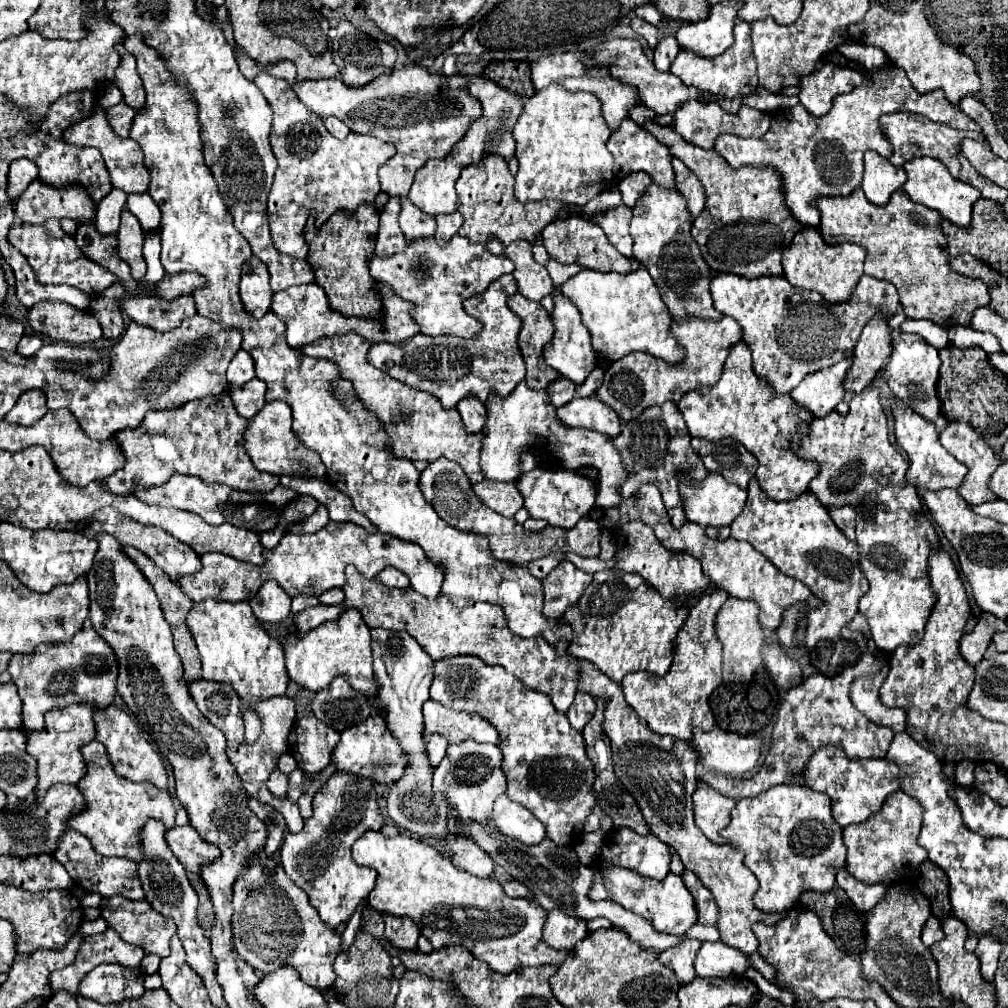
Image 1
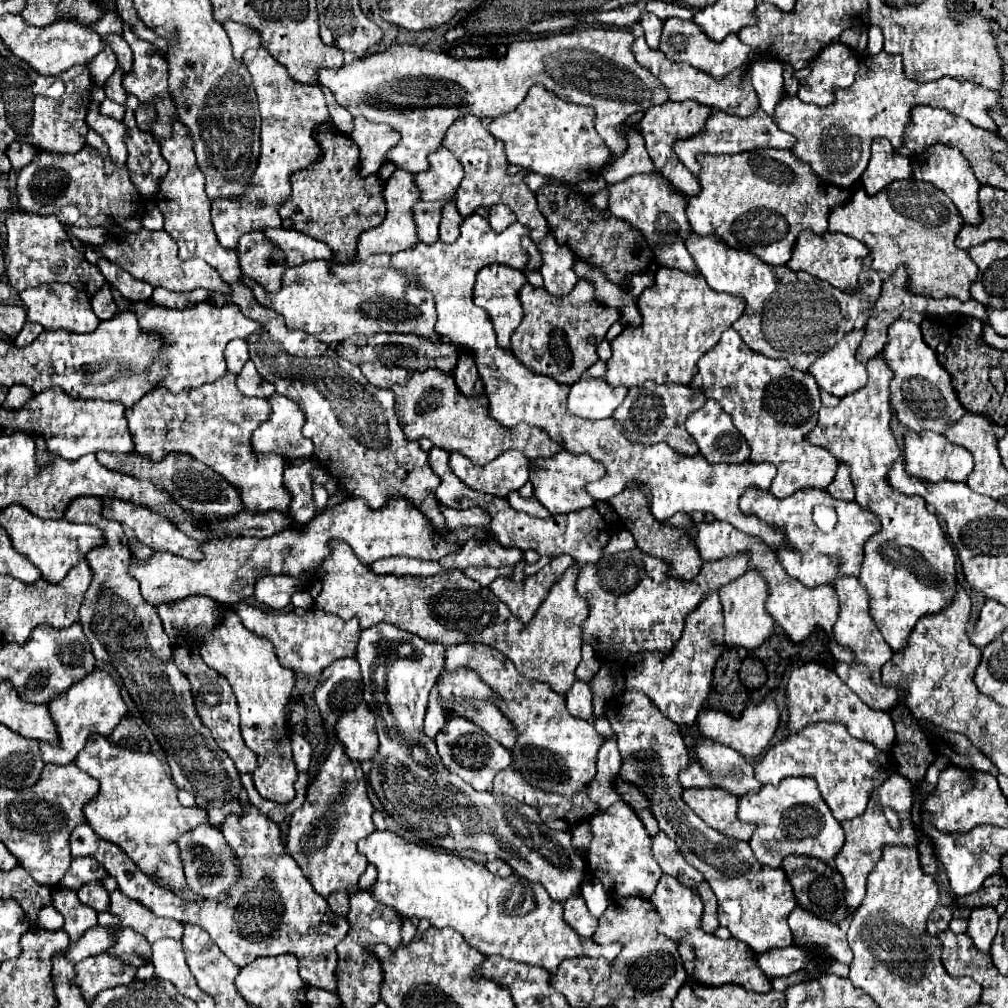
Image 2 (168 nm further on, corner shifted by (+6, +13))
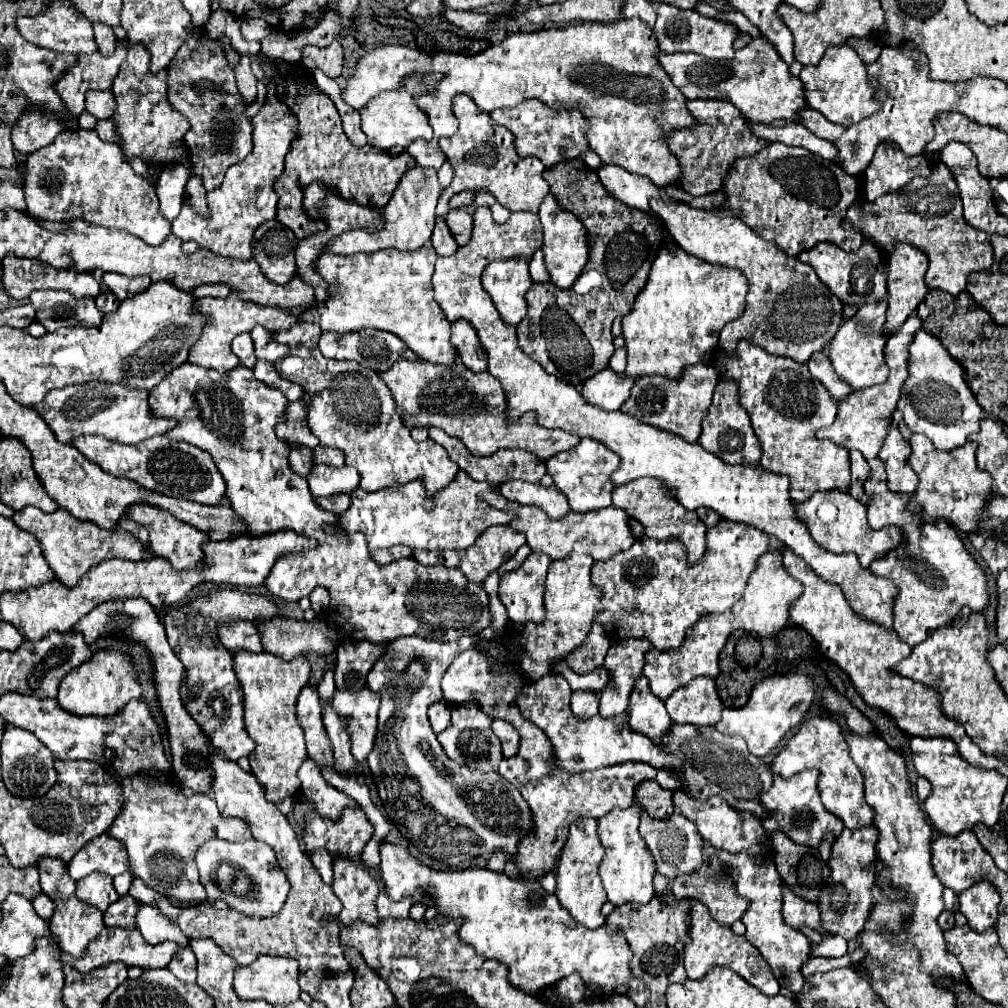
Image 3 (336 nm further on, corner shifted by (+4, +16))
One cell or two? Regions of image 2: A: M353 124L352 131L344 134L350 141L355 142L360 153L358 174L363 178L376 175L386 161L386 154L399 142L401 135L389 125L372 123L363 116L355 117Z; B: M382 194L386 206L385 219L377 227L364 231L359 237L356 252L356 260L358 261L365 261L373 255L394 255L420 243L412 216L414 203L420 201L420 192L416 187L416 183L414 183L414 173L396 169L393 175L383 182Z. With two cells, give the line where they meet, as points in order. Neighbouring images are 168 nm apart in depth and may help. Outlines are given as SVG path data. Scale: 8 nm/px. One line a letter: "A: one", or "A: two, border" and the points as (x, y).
A: one
B: one

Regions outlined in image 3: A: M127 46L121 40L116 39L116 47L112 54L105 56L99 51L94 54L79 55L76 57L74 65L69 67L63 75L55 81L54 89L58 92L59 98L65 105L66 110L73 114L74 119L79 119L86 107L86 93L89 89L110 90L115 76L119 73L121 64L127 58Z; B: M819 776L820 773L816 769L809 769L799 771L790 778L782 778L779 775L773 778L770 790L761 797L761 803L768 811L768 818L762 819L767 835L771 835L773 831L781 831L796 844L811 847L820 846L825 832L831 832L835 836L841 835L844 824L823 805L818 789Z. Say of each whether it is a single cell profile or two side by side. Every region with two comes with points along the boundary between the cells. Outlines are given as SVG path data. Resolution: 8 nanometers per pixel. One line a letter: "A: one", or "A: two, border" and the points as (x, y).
A: one
B: one

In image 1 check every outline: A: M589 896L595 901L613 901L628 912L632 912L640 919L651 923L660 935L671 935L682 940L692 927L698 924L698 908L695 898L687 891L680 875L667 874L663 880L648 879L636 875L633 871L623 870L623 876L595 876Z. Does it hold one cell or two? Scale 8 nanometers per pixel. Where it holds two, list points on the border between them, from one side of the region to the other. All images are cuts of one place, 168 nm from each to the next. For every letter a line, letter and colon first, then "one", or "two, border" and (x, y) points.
A: one

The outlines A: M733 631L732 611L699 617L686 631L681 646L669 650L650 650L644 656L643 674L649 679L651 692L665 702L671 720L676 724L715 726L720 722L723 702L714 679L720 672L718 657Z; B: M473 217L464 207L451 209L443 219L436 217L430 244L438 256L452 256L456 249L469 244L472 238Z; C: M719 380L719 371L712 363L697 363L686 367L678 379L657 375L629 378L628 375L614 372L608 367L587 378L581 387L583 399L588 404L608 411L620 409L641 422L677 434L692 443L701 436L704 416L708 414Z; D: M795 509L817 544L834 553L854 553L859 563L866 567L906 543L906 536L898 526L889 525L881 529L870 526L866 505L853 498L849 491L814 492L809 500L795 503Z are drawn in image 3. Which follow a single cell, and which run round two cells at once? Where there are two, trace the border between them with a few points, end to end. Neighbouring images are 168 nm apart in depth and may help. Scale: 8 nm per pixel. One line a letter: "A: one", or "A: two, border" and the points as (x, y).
A: two, border (713, 679), (706, 675), (698, 675), (686, 684), (678, 687), (664, 701)
B: two, border (444, 219), (450, 233), (458, 246)
C: two, border (636, 378), (635, 383), (630, 388), (628, 397), (620, 405), (620, 409)
D: one

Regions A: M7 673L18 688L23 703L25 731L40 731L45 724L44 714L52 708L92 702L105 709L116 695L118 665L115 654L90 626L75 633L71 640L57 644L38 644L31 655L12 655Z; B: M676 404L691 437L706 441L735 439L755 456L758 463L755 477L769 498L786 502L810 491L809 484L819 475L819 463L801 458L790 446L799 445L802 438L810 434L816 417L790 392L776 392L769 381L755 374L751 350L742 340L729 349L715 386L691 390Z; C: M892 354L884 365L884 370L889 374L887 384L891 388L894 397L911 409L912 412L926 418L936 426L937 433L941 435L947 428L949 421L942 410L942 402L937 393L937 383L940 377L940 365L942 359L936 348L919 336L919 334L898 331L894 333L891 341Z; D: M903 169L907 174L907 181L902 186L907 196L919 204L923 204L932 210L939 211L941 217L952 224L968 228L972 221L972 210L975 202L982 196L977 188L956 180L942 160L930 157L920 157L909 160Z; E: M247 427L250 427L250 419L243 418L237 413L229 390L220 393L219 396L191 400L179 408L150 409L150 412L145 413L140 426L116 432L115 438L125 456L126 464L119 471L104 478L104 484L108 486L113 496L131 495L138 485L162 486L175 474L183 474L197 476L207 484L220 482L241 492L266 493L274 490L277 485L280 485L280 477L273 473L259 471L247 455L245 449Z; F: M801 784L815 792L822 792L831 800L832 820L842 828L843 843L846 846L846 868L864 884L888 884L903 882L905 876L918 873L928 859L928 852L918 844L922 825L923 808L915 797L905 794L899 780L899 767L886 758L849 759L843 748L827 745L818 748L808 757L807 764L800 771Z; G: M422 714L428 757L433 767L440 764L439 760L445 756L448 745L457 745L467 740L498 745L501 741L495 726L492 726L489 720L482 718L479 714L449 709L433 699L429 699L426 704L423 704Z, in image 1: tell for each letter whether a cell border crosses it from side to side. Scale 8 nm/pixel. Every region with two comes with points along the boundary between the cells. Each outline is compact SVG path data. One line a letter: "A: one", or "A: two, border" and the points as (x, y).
A: one
B: one
C: one
D: one
E: one
F: two, border (900, 789), (893, 791), (866, 819), (858, 824), (850, 824), (842, 828)
G: two, border (425, 736), (434, 732), (439, 733), (448, 744)

